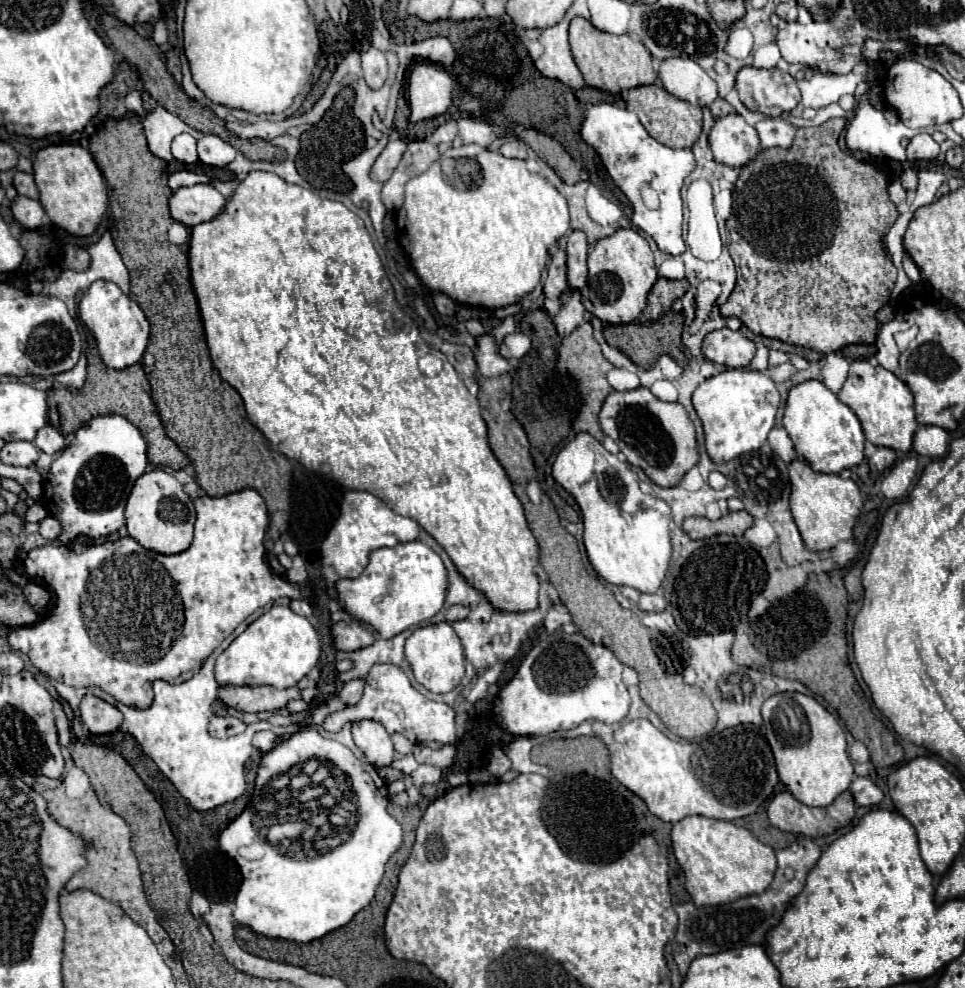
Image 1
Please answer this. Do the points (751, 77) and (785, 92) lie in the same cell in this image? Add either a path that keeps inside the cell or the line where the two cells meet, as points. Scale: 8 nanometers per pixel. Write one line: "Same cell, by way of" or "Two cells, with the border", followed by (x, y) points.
Same cell, by way of (769, 88), (780, 93)

